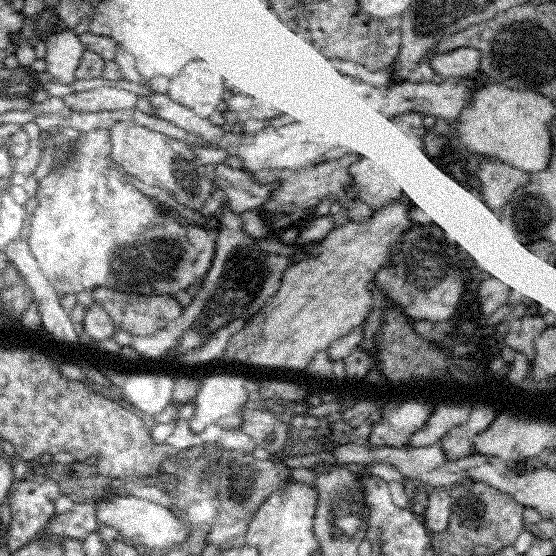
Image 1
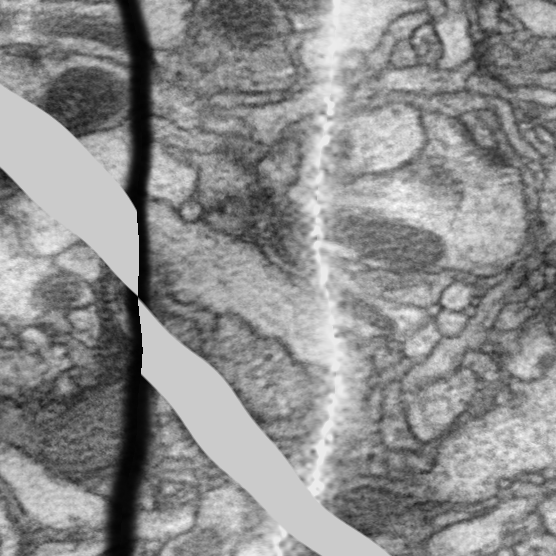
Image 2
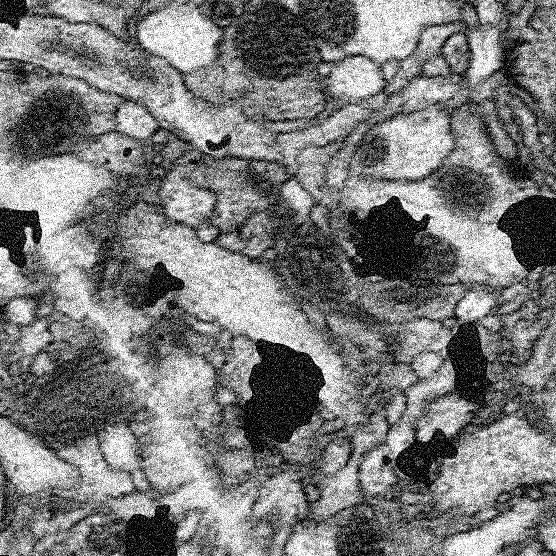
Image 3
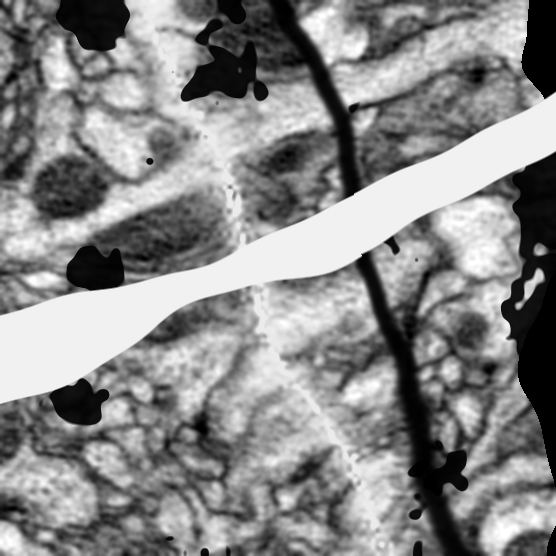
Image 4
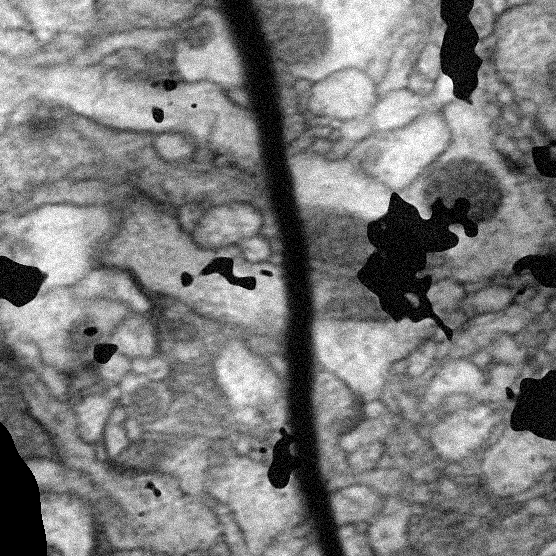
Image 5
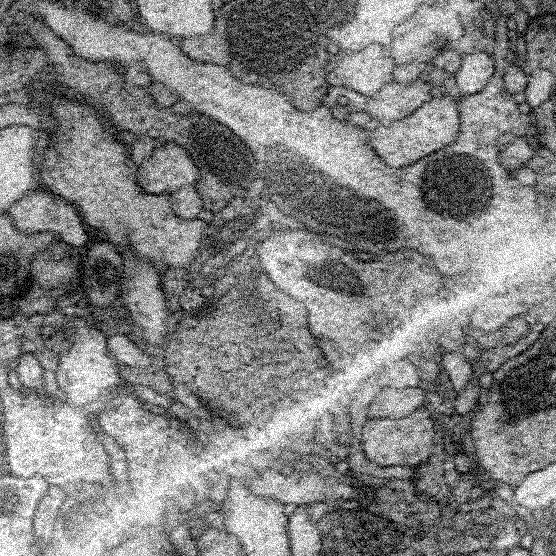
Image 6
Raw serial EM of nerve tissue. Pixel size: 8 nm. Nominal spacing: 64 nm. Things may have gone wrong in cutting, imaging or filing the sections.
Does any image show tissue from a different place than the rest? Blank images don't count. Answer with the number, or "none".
none

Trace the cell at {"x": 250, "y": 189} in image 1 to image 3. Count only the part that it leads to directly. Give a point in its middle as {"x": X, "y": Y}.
{"x": 294, "y": 206}

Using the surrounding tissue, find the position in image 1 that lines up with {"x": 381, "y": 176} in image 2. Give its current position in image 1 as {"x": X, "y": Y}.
{"x": 148, "y": 189}

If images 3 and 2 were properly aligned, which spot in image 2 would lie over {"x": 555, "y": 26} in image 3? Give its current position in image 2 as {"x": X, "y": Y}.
{"x": 524, "y": 16}

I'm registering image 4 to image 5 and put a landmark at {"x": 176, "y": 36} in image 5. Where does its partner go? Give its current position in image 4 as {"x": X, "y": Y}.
{"x": 370, "y": 14}

